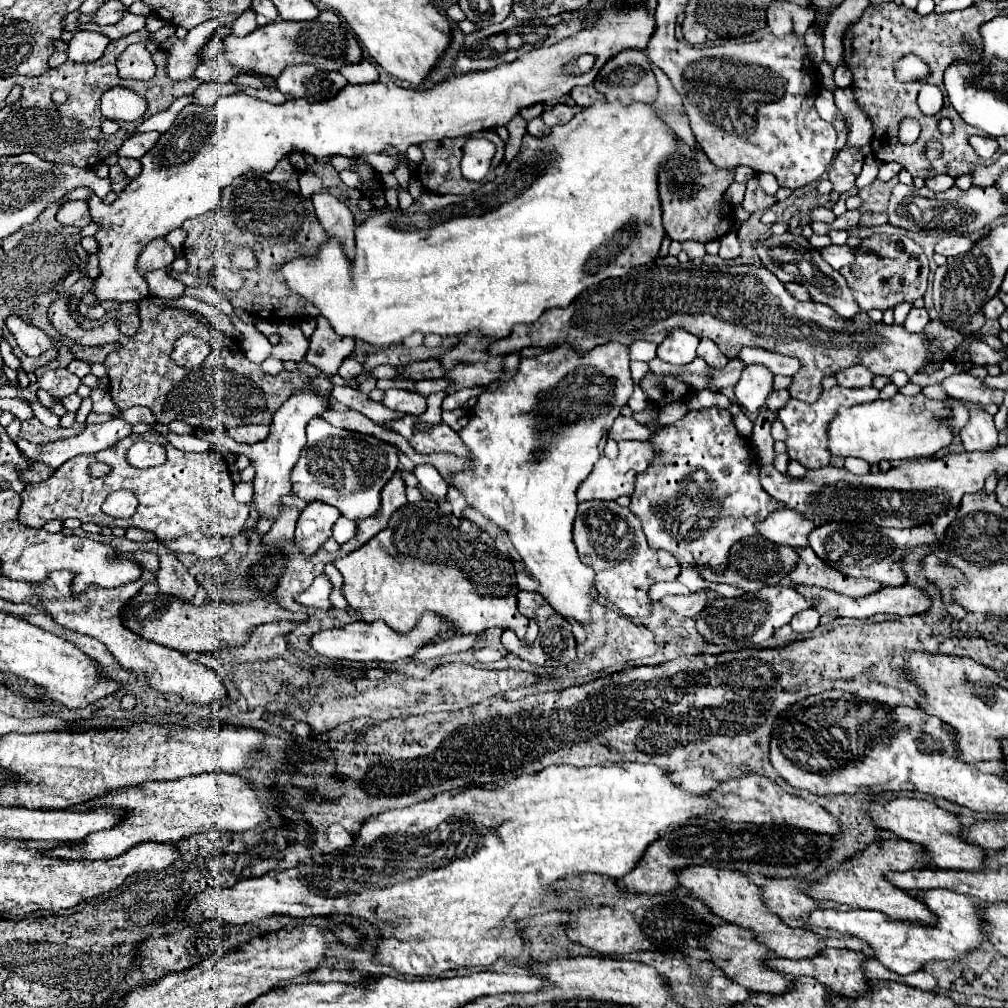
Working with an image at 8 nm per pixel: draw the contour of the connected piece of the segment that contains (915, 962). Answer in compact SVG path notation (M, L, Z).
M916 890L912 896L928 906L928 910L936 916L934 924L908 922L908 920L892 920L876 910L814 910L808 916L800 916L808 926L830 928L840 934L850 934L860 938L872 948L872 958L882 962L888 970L896 974L912 974L922 970L928 960L960 960L966 952L980 946L986 940L982 930L982 920L976 914L976 902L970 896L956 894L952 890Z

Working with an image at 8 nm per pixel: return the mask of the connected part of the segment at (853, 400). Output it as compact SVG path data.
M834 386L832 390L824 390L822 396L814 404L806 404L806 402L800 402L800 400L792 398L778 412L778 418L782 420L784 428L788 430L786 446L788 446L790 460L798 460L804 468L824 468L824 466L828 466L832 454L828 454L826 432L828 432L828 424L832 422L832 418L838 414L840 408L850 408L850 406L872 402L872 400L878 400L878 390L874 386L866 386L866 388Z

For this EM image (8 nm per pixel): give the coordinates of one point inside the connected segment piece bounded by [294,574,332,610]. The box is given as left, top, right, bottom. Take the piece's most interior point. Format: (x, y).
(316, 596)

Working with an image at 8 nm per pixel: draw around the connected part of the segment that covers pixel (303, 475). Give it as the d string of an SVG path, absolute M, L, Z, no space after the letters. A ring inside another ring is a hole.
M314 418L308 424L308 442L292 470L294 494L304 502L320 500L336 506L342 516L350 520L364 520L376 514L380 506L380 492L392 478L398 466L398 450L374 436L350 432L328 424L324 418Z

